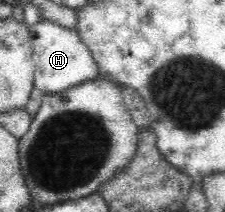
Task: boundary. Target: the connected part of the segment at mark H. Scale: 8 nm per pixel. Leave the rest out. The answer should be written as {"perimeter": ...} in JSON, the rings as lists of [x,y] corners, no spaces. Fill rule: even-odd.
{"perimeter":[[[43,19],[30,26],[30,45],[34,60],[34,87],[25,109],[31,118],[37,114],[45,93],[61,93],[83,81],[99,78],[97,63],[89,47],[80,39],[77,29],[69,29],[49,19]]]}

